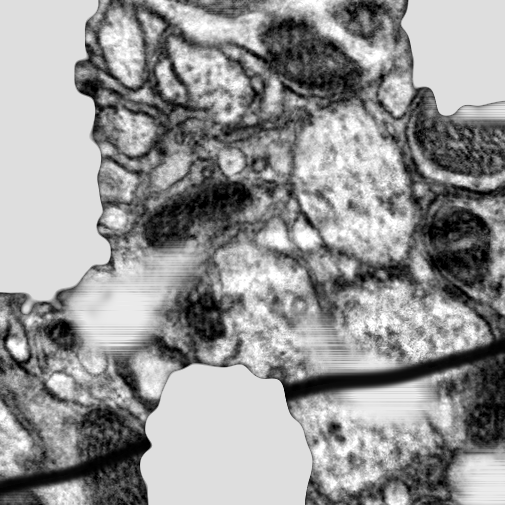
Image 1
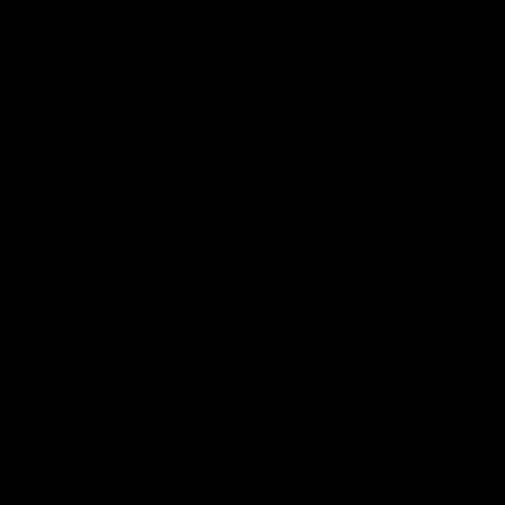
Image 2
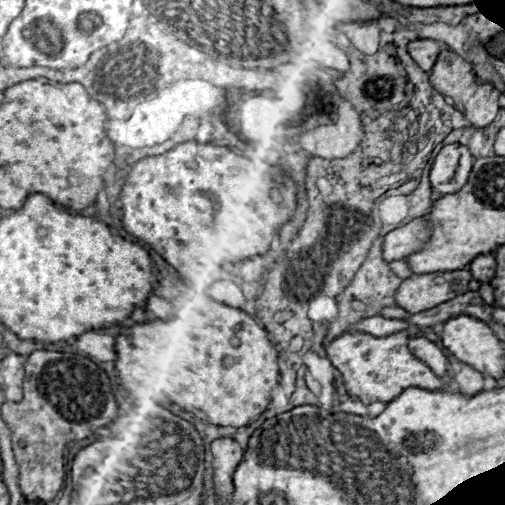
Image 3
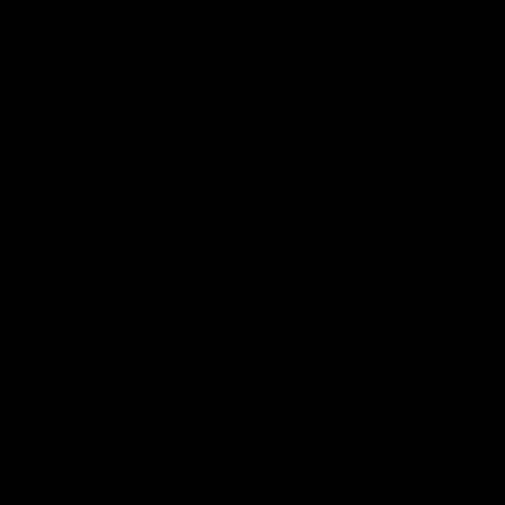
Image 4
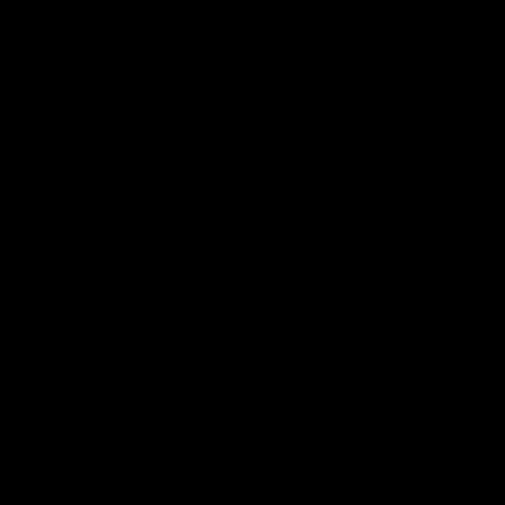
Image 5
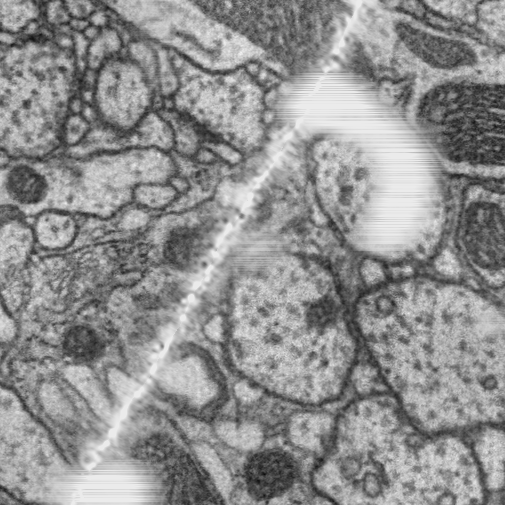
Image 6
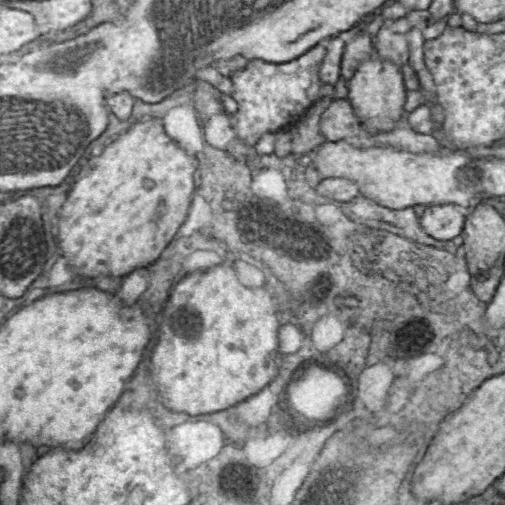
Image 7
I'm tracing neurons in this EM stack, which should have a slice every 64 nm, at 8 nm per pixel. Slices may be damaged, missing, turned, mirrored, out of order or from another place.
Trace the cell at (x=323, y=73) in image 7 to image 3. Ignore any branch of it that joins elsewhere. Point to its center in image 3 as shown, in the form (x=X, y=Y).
(x=429, y=353)

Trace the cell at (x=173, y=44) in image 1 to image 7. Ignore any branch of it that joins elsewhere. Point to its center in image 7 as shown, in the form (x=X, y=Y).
(x=269, y=97)

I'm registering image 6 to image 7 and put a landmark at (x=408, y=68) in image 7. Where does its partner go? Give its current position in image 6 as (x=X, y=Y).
(x=91, y=78)

